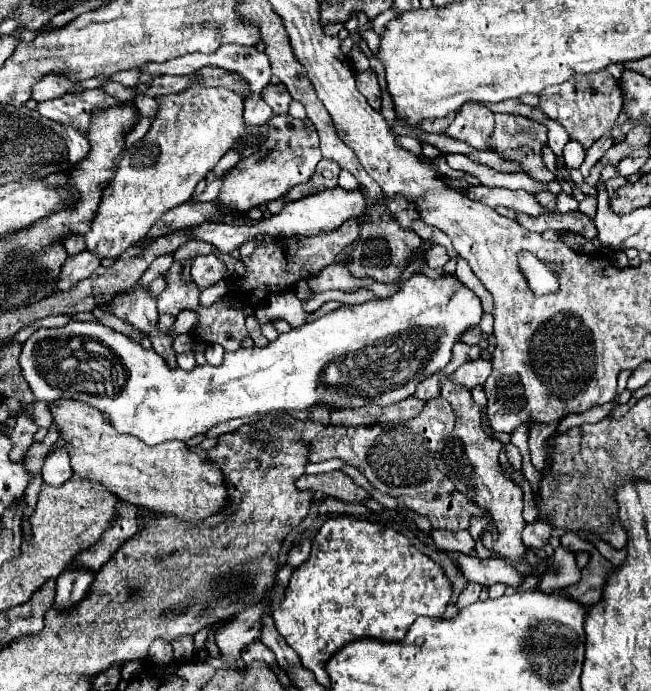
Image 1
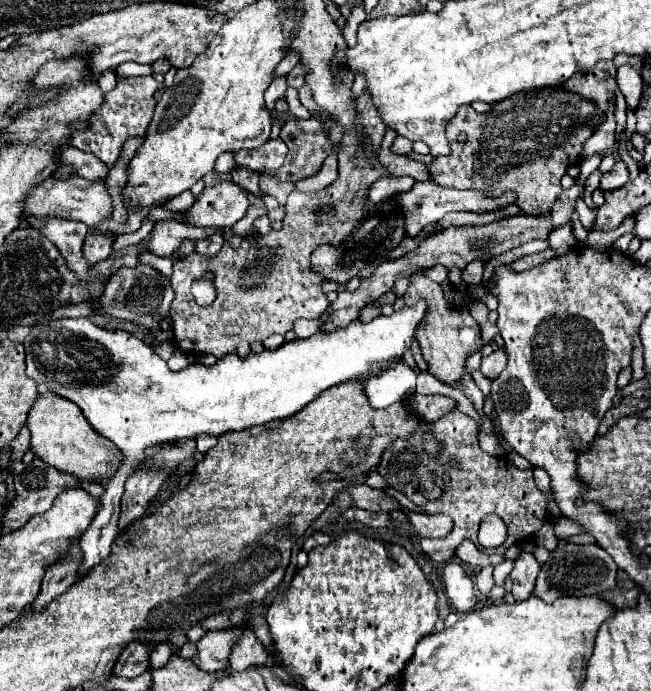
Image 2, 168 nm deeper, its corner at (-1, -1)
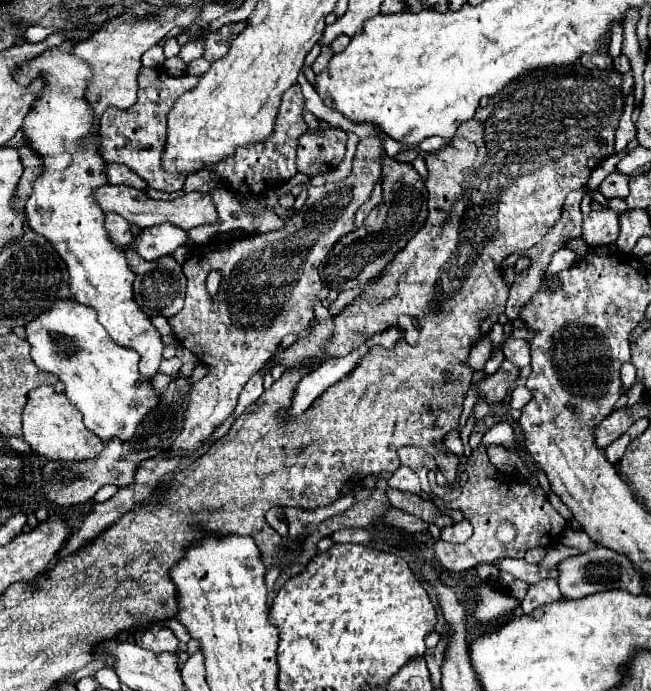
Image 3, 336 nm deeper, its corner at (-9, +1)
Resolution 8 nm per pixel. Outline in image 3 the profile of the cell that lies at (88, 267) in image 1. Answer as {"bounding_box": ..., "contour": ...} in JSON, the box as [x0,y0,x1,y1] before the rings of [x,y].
{"bounding_box":[105,213,133,247],"contour":[[[107,213],[105,215],[105,229],[107,229],[109,239],[117,247],[127,247],[133,241],[133,235],[129,231],[129,223],[123,221],[123,217],[119,217],[117,213]]]}

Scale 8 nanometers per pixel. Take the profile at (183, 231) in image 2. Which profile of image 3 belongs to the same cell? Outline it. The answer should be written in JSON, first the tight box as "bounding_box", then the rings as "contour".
{"bounding_box":[133,225,187,261],"contour":[[[155,225],[149,229],[141,229],[139,239],[133,243],[133,247],[137,249],[137,253],[151,261],[163,255],[173,253],[177,247],[187,243],[187,233],[175,225]]]}

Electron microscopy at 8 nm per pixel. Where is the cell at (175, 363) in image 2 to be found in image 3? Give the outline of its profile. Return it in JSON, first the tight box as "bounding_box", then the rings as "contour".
{"bounding_box":[159,357,181,375],"contour":[[[171,357],[171,359],[163,359],[159,371],[165,375],[175,375],[181,369],[181,359],[179,357]]]}

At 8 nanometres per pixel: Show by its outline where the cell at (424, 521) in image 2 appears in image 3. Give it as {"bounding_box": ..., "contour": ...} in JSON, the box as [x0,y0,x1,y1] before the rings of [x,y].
{"bounding_box":[441,521,471,543],"contour":[[[459,521],[455,525],[443,527],[441,529],[441,539],[449,543],[465,543],[471,537],[471,523],[469,521]]]}

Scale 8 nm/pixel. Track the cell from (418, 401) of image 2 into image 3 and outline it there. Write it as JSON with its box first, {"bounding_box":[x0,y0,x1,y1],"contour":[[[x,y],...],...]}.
{"bounding_box":[475,361,519,405],"contour":[[[503,361],[499,371],[489,375],[487,379],[481,379],[475,385],[477,387],[477,397],[485,399],[489,405],[491,403],[501,403],[505,399],[505,395],[513,389],[517,373],[519,373],[519,369],[515,365],[511,365],[511,361]]]}

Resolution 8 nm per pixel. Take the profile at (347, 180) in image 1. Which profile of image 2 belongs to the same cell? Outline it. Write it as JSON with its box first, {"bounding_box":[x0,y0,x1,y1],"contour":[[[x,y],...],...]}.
{"bounding_box":[367,176,415,205],"contour":[[[394,176],[381,178],[370,187],[367,199],[372,204],[377,205],[383,199],[386,199],[393,194],[409,191],[414,183],[415,180],[409,176],[400,178]]]}

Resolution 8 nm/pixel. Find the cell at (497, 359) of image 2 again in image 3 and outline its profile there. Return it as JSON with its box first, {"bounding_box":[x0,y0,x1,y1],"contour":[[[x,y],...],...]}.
{"bounding_box":[503,339,529,369],"contour":[[[507,339],[503,345],[505,359],[517,365],[519,369],[529,365],[529,343],[525,339]]]}

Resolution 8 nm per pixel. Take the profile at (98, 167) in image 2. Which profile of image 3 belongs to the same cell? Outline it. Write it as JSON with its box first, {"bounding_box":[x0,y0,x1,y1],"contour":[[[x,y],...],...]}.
{"bounding_box":[103,163,147,189],"contour":[[[105,163],[103,173],[105,173],[109,183],[123,183],[123,185],[131,185],[135,189],[145,189],[147,187],[147,183],[137,173],[131,173],[131,169],[127,169],[125,165]]]}

